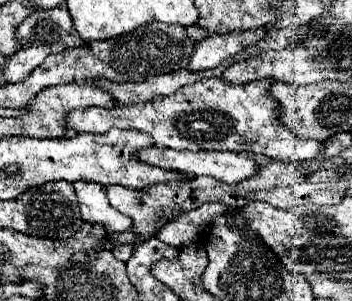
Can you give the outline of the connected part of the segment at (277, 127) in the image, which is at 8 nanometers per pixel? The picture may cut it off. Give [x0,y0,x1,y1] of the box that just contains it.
[65,77,323,161]

